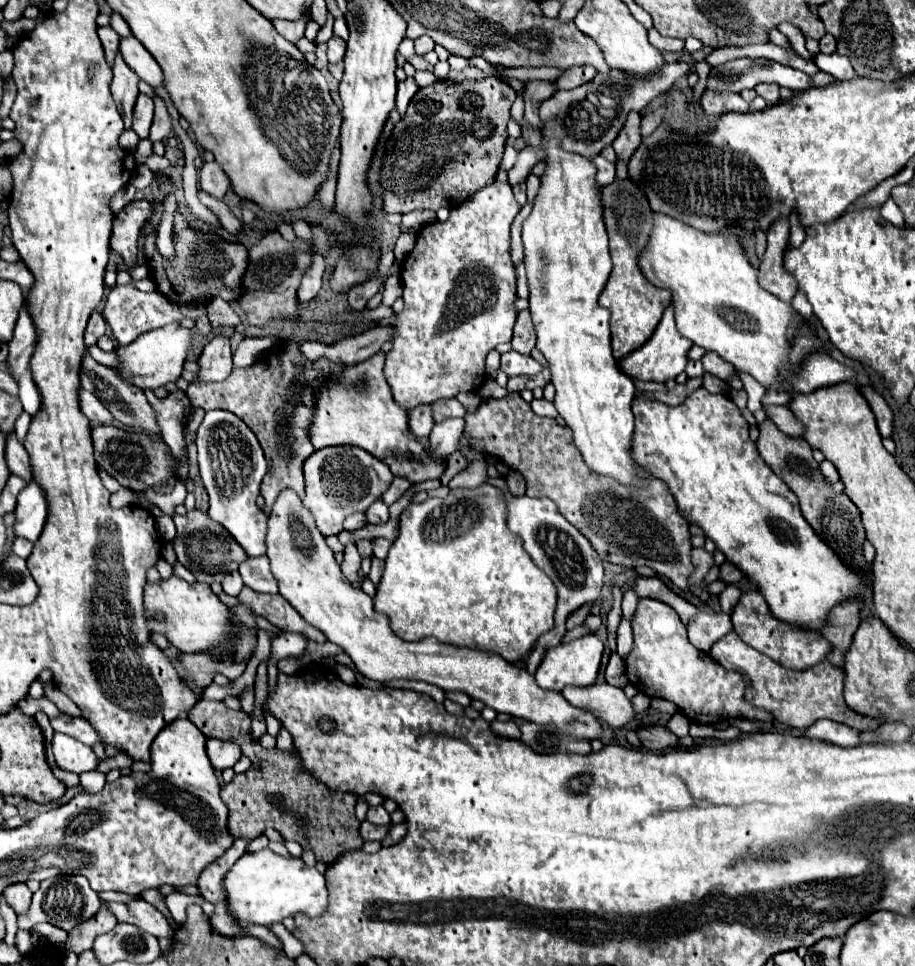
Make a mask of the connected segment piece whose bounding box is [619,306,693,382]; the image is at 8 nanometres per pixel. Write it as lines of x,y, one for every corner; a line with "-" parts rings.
669,306
659,322
659,326
655,328
653,336
637,350
633,350
631,354
627,354
625,358
619,360
619,368
631,376
631,378
639,378
639,380
655,380
655,382
665,382
669,378
675,378
677,374
681,374
687,366
687,352
693,346
691,340
687,340
685,336
679,334
677,326
675,326
675,318
673,318
673,306

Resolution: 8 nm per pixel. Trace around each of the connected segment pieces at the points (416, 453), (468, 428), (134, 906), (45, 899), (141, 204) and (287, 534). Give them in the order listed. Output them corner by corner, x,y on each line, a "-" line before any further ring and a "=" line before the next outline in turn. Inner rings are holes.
375,354
361,364
349,366
349,368
345,368
345,372
339,378
335,378
329,384
329,388
325,388
325,392
321,392
321,404
317,408
317,418
313,420
313,428
311,428
313,446
315,446
315,450
327,448
327,446
341,446
341,444
363,448
377,460
385,462
393,474
407,478
411,484
441,478
447,468
445,458
433,458
429,454
429,438
417,438
409,430
409,412
395,402
391,388
383,376
383,362
385,362
385,356
=
517,392
501,400
481,402
477,412
465,416
465,432
471,434
473,448
501,458
501,462
525,476
527,496
553,500
563,516
587,536
601,560
627,568
649,566
681,590
691,586
693,546
689,524
679,516
665,482
651,478
647,488
625,488
615,480
597,476
583,462
581,452
573,444
571,430
557,424
555,418
533,414
531,406
=
133,900
129,904
111,902
109,908
119,922
133,924
133,926
137,926
157,938
159,936
173,936
173,928
169,926
167,918
155,906
147,904
145,900
=
57,876
41,882
41,888
33,894
31,908
25,914
19,914
19,928
31,930
39,922
49,922
65,932
71,932
81,922
93,918
99,912
101,900
99,894
91,890
87,878
81,876
=
135,200
127,204
119,214
113,218
113,234
111,234
111,248
121,254
125,264
133,268
131,264
137,262
139,252
139,234
141,228
151,220
153,206
147,200
=
293,490
281,492
277,502
273,504
271,516
269,516
269,532
267,532
267,556
271,560
271,572
279,582
279,592
281,596
305,618
307,624
315,626
321,630
329,642
337,644
357,666
357,670
371,680
423,680
427,684
435,684
445,692
463,692
471,700
481,700
485,706
493,708
495,712
505,712
511,714
513,718
521,718
527,722
537,722
537,724
553,724
561,732
569,734
575,740
599,740
603,736
603,726
601,722
585,710
579,710
571,706
561,692
555,690
543,690
537,686
535,676
529,674
525,668
507,662
499,654
489,654
489,652
479,652
479,650
469,650
469,648
457,648
449,644
441,644
439,640
425,638
421,642
405,642
399,636
393,634
389,626
389,618
381,612
375,612
373,608
373,598
365,594
361,588
353,588
353,584
343,576
339,564
335,562
333,550
325,544
325,538
317,532
313,524
313,516
303,508
301,500

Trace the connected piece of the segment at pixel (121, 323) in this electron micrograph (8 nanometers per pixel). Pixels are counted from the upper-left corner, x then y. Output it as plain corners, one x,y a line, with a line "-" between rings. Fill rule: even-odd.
125,284
125,286
115,286
109,296
107,296
107,302
105,302
105,310
103,310
103,318
107,320
107,324
111,326
113,330
113,336
117,340
119,346
127,346
131,344
137,336
149,332
149,330
155,330
155,328
161,328
169,322
181,322
185,324
187,328
195,328
195,322
185,318
181,312
179,312
179,306
173,304
169,300
165,300
165,296
161,292
141,292
137,290
133,284

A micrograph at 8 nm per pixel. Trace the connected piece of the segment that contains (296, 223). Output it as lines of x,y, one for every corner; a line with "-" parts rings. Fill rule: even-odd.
293,218
291,220
291,226
293,226
293,230
295,230
295,234
299,236
299,238
303,238
303,240
311,240
311,226
303,220
303,218

